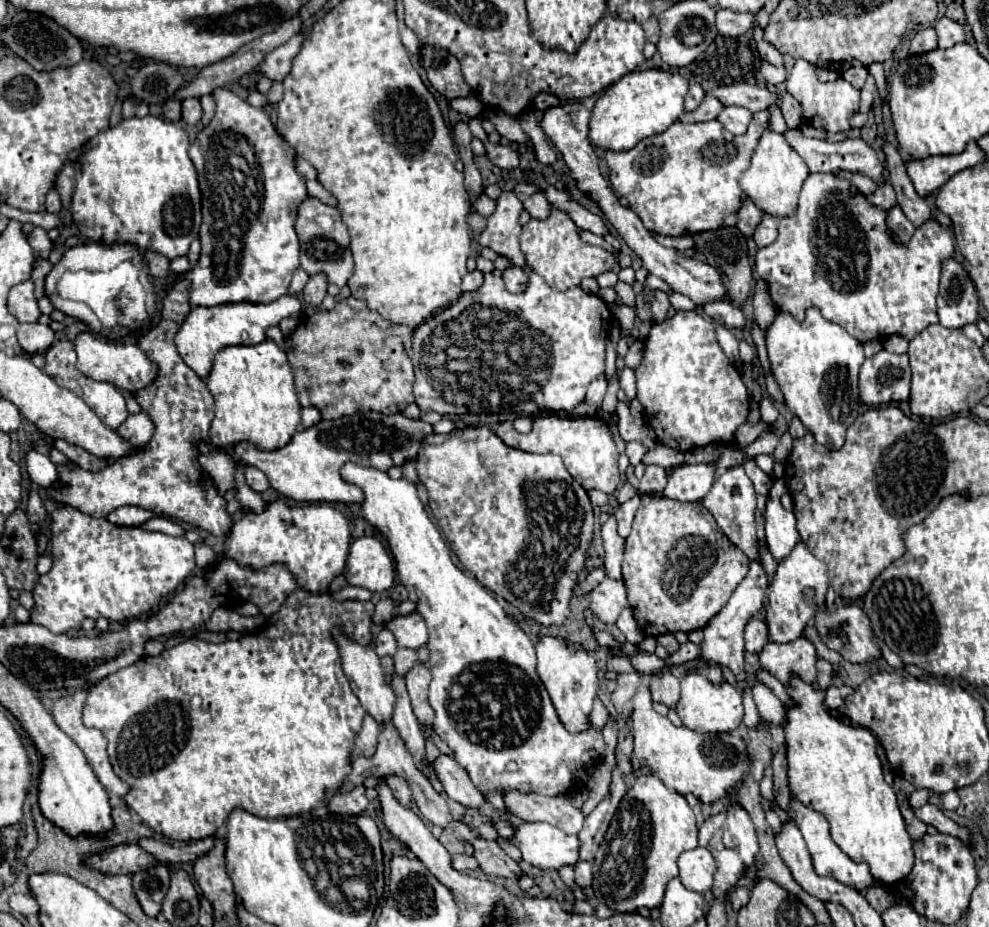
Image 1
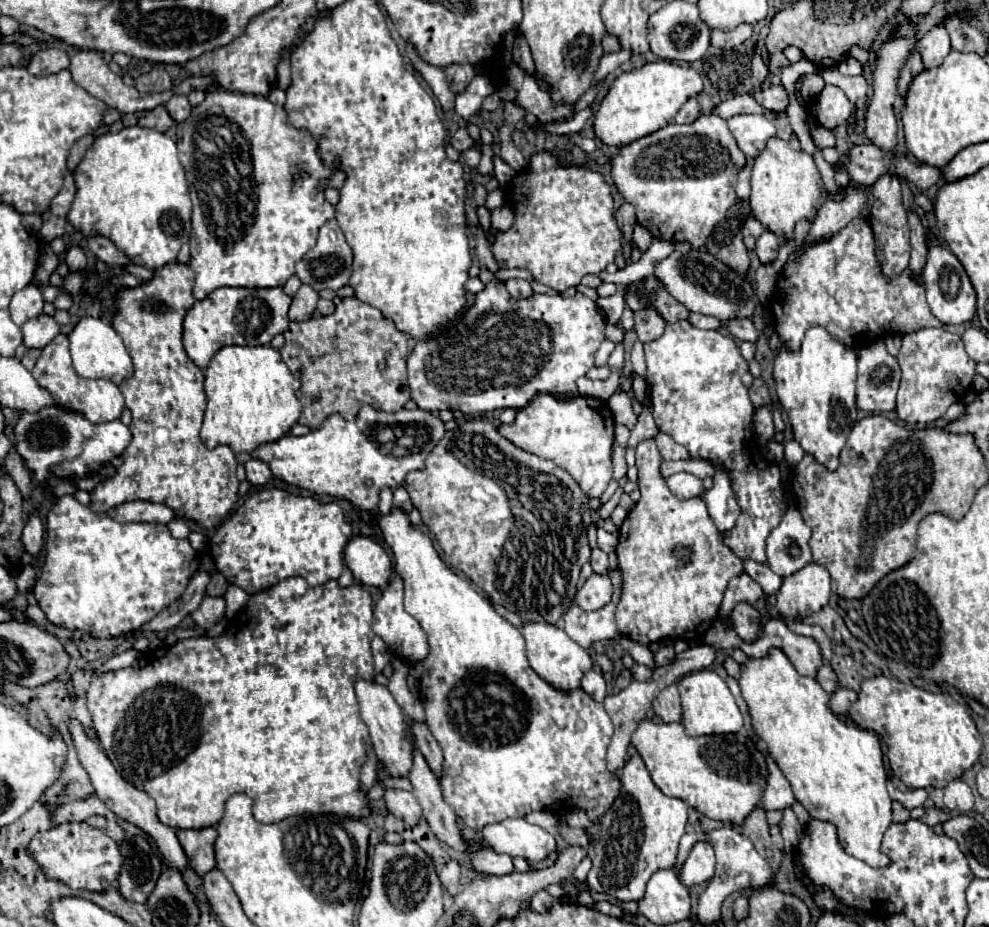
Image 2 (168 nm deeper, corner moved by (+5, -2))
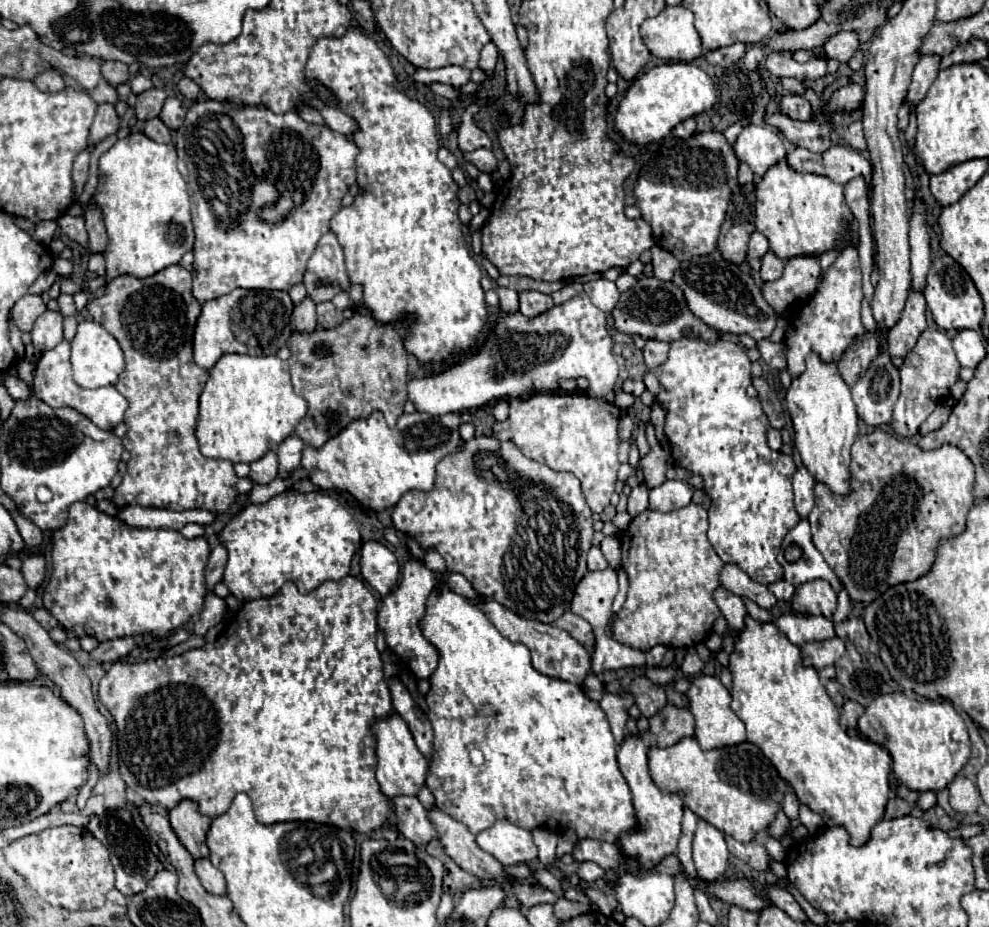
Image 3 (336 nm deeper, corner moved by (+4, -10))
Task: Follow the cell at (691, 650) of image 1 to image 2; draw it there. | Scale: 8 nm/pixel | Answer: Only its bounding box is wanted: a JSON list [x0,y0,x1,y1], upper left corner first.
[620,637,656,669]

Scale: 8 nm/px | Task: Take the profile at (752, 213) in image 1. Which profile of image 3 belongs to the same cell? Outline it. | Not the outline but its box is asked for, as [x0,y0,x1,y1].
[747,231,769,271]

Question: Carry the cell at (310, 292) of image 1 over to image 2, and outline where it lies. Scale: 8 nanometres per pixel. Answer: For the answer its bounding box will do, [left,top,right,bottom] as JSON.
[290,285,318,321]

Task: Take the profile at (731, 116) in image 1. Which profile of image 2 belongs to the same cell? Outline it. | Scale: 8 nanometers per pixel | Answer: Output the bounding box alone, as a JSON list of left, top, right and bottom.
[726,115,776,157]

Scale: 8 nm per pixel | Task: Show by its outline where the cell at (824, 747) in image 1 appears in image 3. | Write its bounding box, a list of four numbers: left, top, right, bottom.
[729,615,891,845]

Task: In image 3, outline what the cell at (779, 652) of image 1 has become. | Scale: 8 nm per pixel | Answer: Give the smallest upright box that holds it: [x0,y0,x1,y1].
[801,637,845,669]

